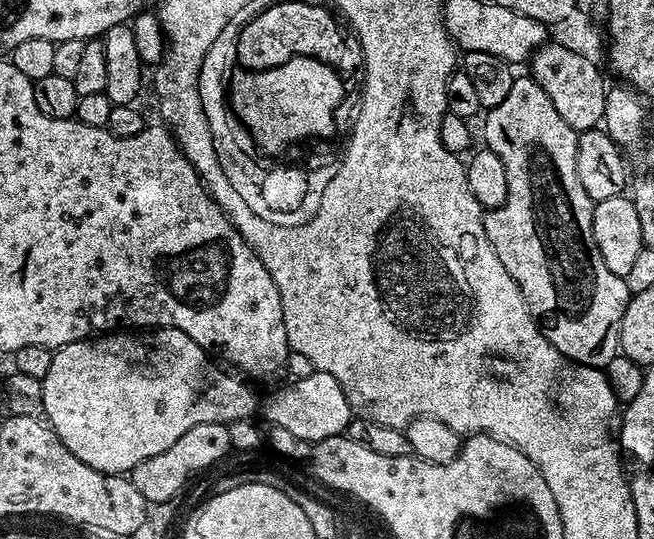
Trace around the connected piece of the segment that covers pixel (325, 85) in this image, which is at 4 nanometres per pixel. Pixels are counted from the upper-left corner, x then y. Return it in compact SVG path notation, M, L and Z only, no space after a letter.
M294 57L273 69L261 72L240 70L234 76L236 108L252 124L252 132L279 152L298 145L299 136L328 132L332 128L332 108L340 100L340 79L332 66L313 57Z

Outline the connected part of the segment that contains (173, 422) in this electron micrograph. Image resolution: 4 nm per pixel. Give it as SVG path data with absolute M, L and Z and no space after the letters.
M158 328L145 331L143 334L136 330L117 330L111 334L97 335L95 338L76 340L72 344L67 344L65 348L53 351L50 370L42 381L44 416L56 437L66 446L66 450L70 450L70 454L74 454L74 458L86 462L86 466L101 473L131 473L132 469L137 468L142 462L153 460L155 456L161 456L163 452L170 450L170 446L174 446L174 442L178 442L178 438L182 438L182 434L186 434L186 430L190 430L194 426L202 426L203 424L228 425L232 420L246 420L253 415L251 412L256 408L256 396L252 393L250 385L243 384L243 382L248 382L241 379L239 375L236 375L237 377L231 376L230 373L215 368L208 361L208 356L209 353L200 348L198 342L194 342L194 338L190 338L177 328Z

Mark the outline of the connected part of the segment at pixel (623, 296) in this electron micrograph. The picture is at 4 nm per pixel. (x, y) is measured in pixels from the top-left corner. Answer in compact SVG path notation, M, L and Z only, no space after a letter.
M518 76L514 85L510 88L510 94L506 96L506 101L500 103L498 107L491 109L487 113L486 128L484 134L485 145L498 154L502 159L502 164L507 172L507 196L506 202L501 208L494 208L485 211L484 225L486 226L486 238L490 238L490 246L494 246L494 254L498 254L502 266L506 266L506 274L518 282L518 290L524 299L524 305L528 307L528 313L540 326L540 333L547 338L549 342L563 354L564 359L586 368L607 369L609 362L618 355L620 347L620 323L624 317L624 311L630 299L630 293L623 276L610 274L606 262L602 262L602 254L598 254L597 243L594 242L593 234L593 206L595 201L592 200L586 190L583 189L582 182L579 181L577 168L577 138L579 133L572 129L558 114L553 106L552 99L549 98L545 90L541 88L530 76Z

